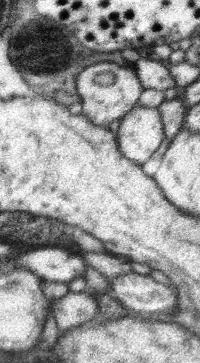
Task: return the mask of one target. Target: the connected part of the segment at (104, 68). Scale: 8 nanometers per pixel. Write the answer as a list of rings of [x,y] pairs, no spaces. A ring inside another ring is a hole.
[[[115,62],[97,63],[97,65],[90,65],[87,69],[83,69],[77,76],[76,88],[79,97],[81,98],[81,105],[83,107],[82,113],[98,126],[109,125],[114,119],[121,119],[127,115],[129,111],[138,106],[141,92],[144,87],[140,84],[138,75],[135,70],[129,66],[120,66]],[[101,73],[111,73],[113,75],[113,83],[105,85],[105,83],[96,83],[95,77]]]

